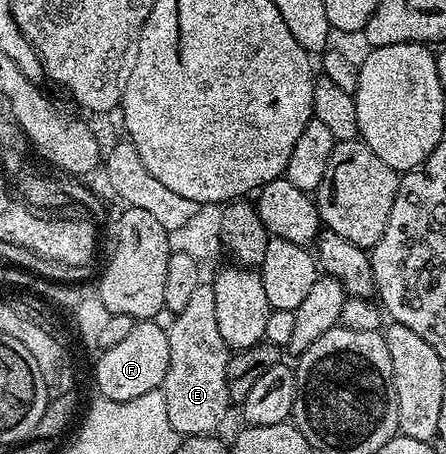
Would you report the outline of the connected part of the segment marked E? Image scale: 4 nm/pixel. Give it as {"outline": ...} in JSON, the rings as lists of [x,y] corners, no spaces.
{"outline":[[[198,283],[192,299],[168,324],[168,374],[161,390],[168,406],[168,422],[179,437],[217,433],[226,411],[232,408],[228,390],[228,364],[232,349],[226,345],[216,323],[216,294],[213,284]]]}

